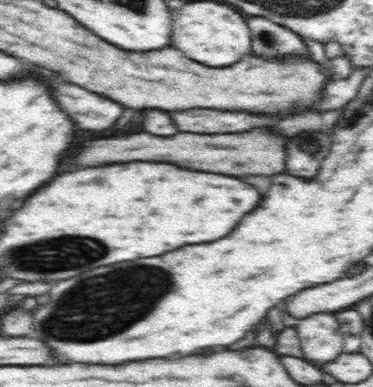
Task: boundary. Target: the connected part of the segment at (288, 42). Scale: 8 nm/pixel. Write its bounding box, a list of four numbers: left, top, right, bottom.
[246,17,311,59]

